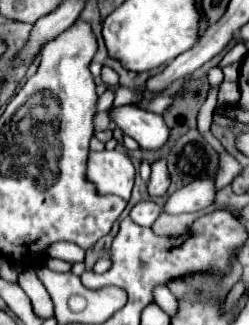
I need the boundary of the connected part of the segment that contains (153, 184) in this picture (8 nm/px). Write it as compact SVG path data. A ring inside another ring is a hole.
M158 160L152 164L148 194L150 196L164 196L168 186L170 186L170 176L168 176L168 168L166 168L166 160Z

